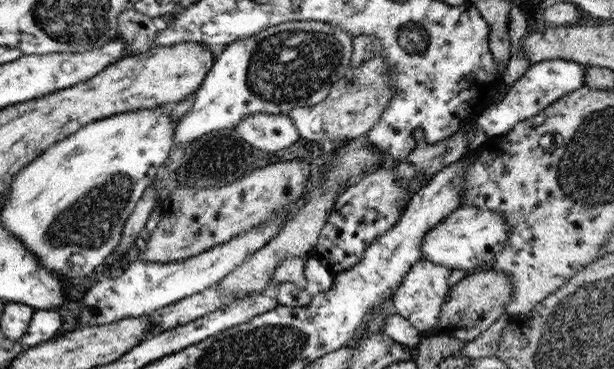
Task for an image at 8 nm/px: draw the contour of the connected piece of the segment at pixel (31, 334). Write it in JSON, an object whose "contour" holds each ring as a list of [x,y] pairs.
{"contour":[[[36,309],[31,315],[24,337],[16,344],[24,349],[50,341],[58,336],[61,326],[62,320],[58,311]]]}

